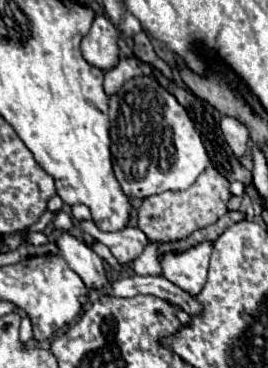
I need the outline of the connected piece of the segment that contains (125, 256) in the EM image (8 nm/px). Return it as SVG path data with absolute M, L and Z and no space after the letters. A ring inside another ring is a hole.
M86 220L86 222L80 222L80 228L88 234L92 234L98 242L106 244L110 248L110 252L114 254L114 258L118 260L118 264L130 264L138 254L142 254L144 246L148 244L144 232L140 228L132 228L132 226L126 226L124 230L118 230L118 232L102 232L96 228L96 224L92 220Z

